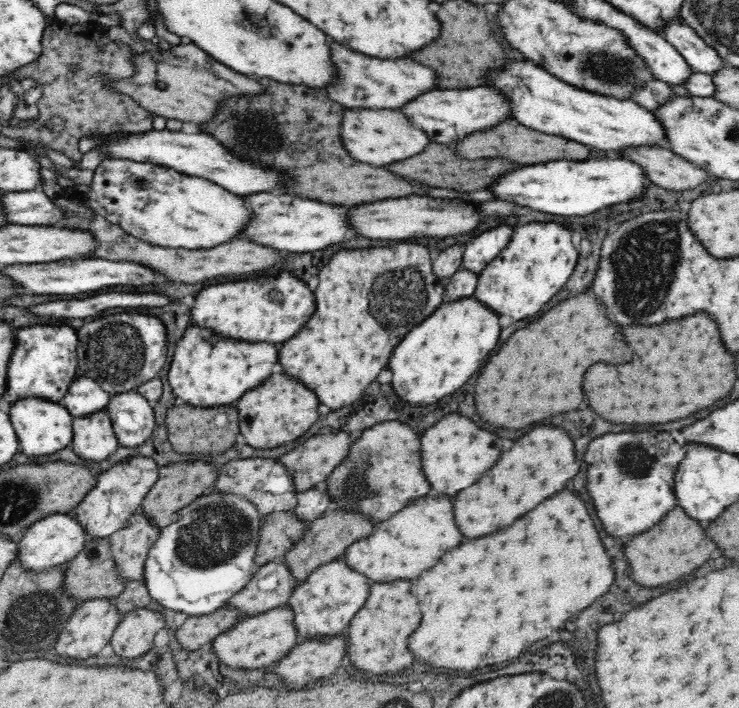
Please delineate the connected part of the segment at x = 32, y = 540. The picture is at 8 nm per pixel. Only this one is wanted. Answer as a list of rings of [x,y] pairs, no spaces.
[[[52,513],[30,525],[17,546],[17,558],[30,572],[38,575],[52,566],[65,566],[85,547],[89,534],[73,513]]]

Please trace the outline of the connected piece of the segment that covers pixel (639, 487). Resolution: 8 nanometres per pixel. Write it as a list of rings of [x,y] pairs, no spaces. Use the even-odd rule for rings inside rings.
[[[622,432],[622,434],[604,434],[588,444],[584,462],[588,462],[588,492],[592,504],[602,520],[604,528],[612,536],[636,536],[650,530],[660,522],[674,506],[676,496],[672,494],[674,472],[678,462],[684,458],[682,446],[668,432]],[[640,452],[646,452],[648,458],[642,458]]]

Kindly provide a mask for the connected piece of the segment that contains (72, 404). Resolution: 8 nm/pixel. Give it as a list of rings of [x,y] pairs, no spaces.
[[[80,376],[72,386],[68,388],[68,394],[64,396],[62,406],[68,408],[73,416],[88,416],[92,412],[104,410],[110,403],[111,394],[104,392],[94,380]]]

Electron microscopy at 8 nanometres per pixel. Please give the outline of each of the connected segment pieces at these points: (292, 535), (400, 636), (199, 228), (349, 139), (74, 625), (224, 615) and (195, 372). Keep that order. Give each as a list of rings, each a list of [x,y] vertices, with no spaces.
[[[293,510],[267,514],[261,528],[255,563],[261,567],[268,562],[284,561],[286,554],[303,538],[309,524],[300,520]]]
[[[408,580],[372,586],[364,608],[354,615],[350,628],[345,631],[348,634],[348,654],[356,668],[372,674],[384,674],[402,670],[414,662],[412,652],[408,650],[408,636],[420,624],[420,602],[416,602],[414,594],[410,594],[410,588],[412,582]]]
[[[102,159],[94,170],[87,204],[106,216],[112,224],[156,246],[166,248],[212,248],[242,234],[242,228],[252,218],[240,196],[226,192],[215,182],[197,176],[182,174],[165,166],[149,162],[139,163],[128,159]]]
[[[345,108],[342,122],[342,138],[348,154],[358,162],[382,167],[384,164],[402,162],[414,154],[420,154],[430,142],[426,132],[414,128],[408,118],[398,110],[366,110],[366,108]]]
[[[92,598],[79,602],[74,614],[68,622],[65,622],[64,632],[58,636],[56,652],[64,658],[76,658],[76,660],[84,660],[98,654],[110,642],[122,618],[123,614],[113,603],[112,598]]]
[[[224,606],[212,614],[192,616],[174,632],[178,642],[186,650],[198,650],[202,644],[212,642],[216,636],[232,628],[242,619],[242,614],[236,614],[232,606]]]
[[[190,326],[184,336],[178,340],[176,350],[170,362],[170,372],[168,372],[168,383],[172,387],[176,397],[180,397],[187,405],[194,405],[198,408],[211,408],[220,405],[228,405],[230,402],[240,400],[240,396],[248,390],[252,390],[254,386],[262,384],[268,376],[270,376],[270,368],[274,368],[274,364],[278,362],[278,348],[274,344],[268,342],[228,342],[224,338],[216,338],[212,334],[208,334],[206,330],[200,330],[198,326]]]

